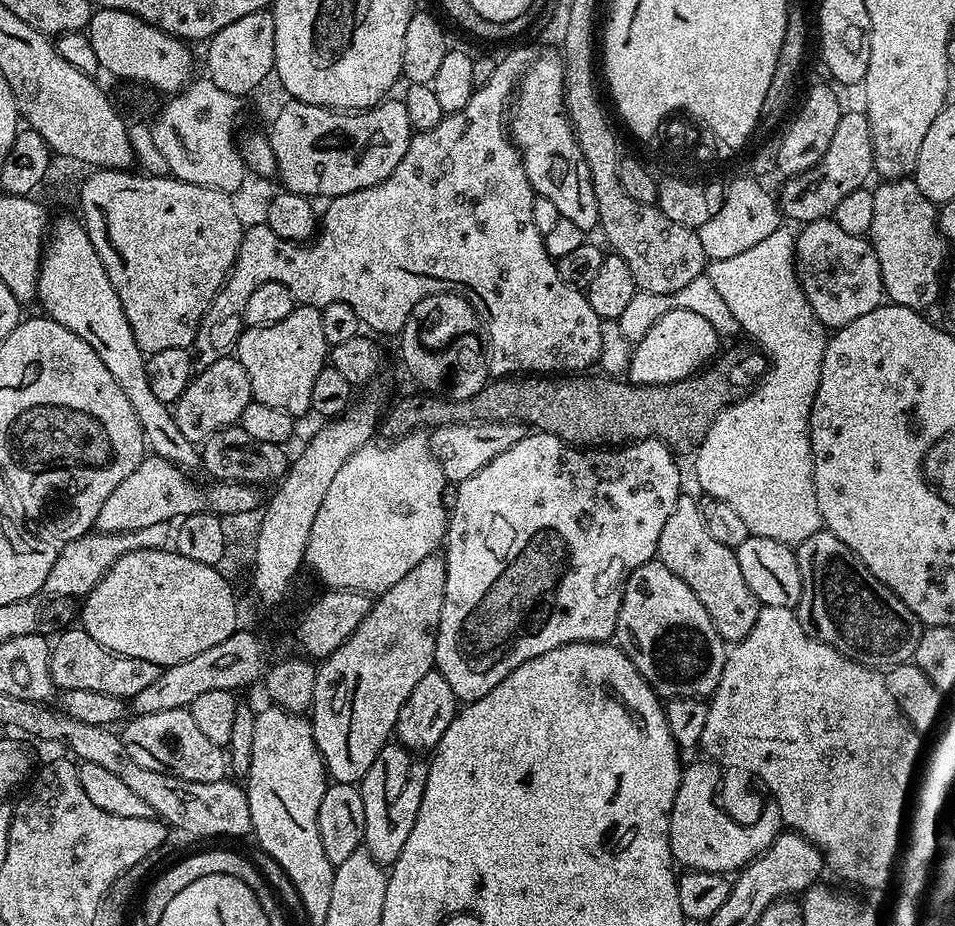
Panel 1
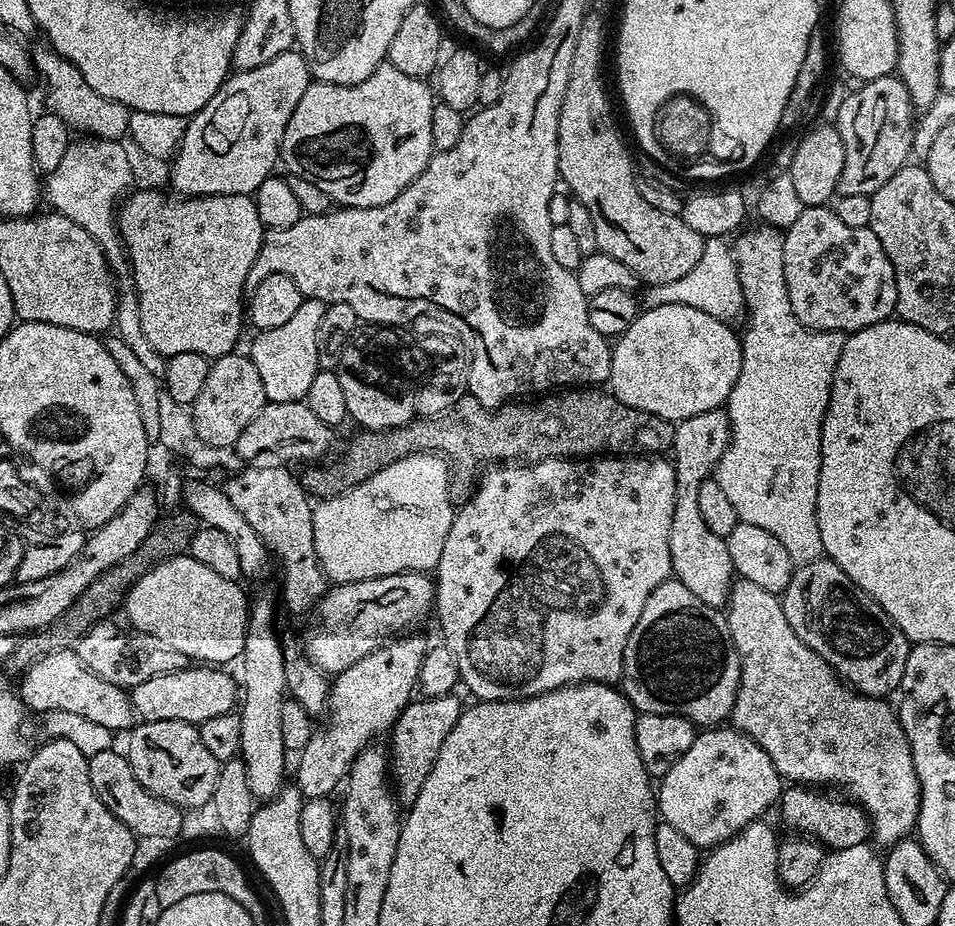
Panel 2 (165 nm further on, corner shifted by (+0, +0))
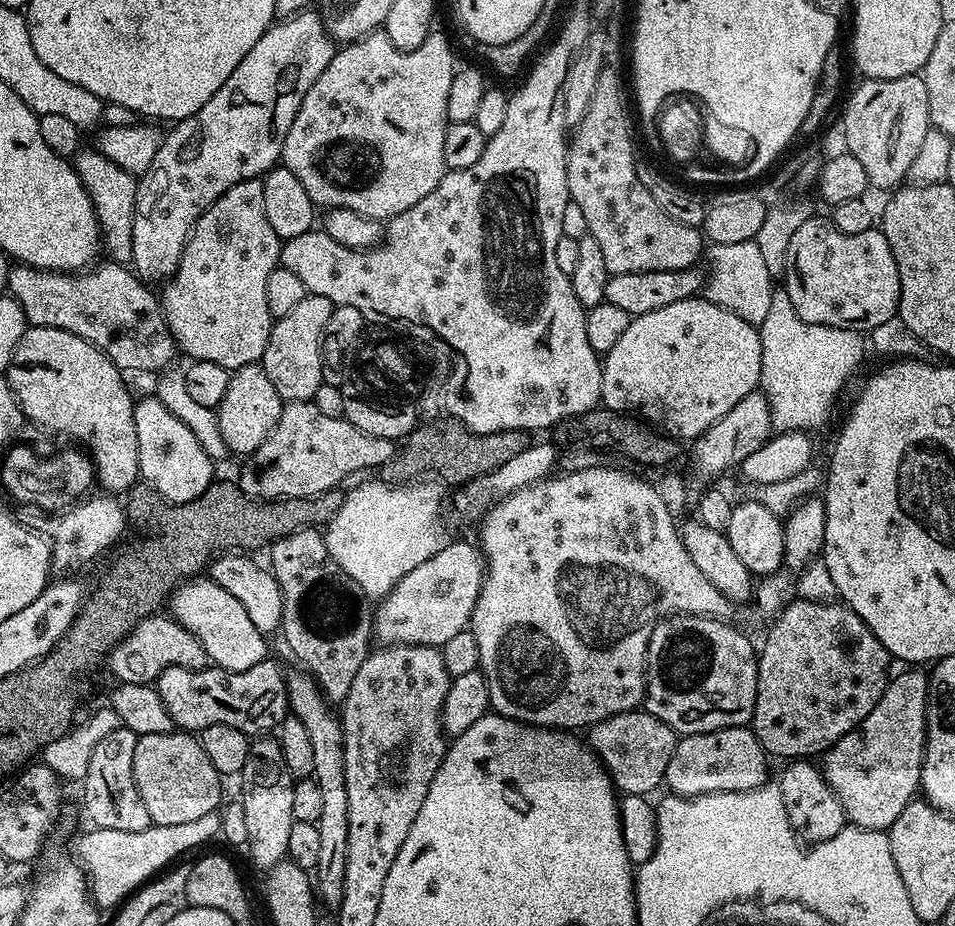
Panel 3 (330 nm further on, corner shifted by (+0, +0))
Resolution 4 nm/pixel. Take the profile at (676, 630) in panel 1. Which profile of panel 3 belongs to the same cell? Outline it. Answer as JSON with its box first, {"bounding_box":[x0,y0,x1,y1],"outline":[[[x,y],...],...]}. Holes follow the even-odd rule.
{"bounding_box":[643,614,758,734],"outline":[[[677,614],[661,620],[650,634],[643,707],[678,734],[739,728],[751,721],[758,652],[728,622],[715,616]]]}

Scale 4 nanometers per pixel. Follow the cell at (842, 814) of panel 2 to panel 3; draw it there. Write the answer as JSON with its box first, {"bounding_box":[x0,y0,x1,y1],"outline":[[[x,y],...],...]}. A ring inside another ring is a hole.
{"bounding_box":[822,670,928,832],"outline":[[[904,670],[908,672],[900,672],[891,677],[886,686],[886,690],[882,694],[882,698],[878,698],[878,706],[874,706],[874,710],[870,710],[870,714],[866,714],[866,718],[862,718],[862,722],[858,726],[854,726],[854,730],[850,730],[850,734],[846,734],[842,738],[838,738],[838,742],[833,744],[827,752],[823,753],[822,771],[826,782],[834,790],[834,794],[838,798],[838,802],[842,802],[842,810],[849,825],[857,828],[865,828],[871,832],[884,832],[891,828],[893,822],[898,818],[898,814],[902,814],[902,810],[906,810],[906,806],[917,795],[920,788],[920,772],[924,769],[924,746],[928,742],[928,676],[920,673],[920,670]]]}

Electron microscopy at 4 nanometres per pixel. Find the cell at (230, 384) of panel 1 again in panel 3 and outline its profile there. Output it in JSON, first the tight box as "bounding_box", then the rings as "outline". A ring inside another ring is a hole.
{"bounding_box":[215,363,282,457],"outline":[[[263,363],[247,364],[235,369],[230,375],[230,386],[226,386],[226,394],[222,397],[220,407],[215,409],[218,428],[222,430],[222,438],[226,442],[229,453],[247,457],[270,438],[270,430],[278,426],[282,401],[278,390],[266,378]]]}

